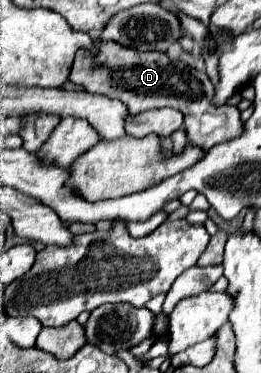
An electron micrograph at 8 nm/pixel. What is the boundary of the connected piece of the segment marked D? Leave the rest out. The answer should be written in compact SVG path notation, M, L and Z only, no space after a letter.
M97 43L99 45L99 55L97 59L91 57L89 51L77 51L75 55L75 63L69 75L71 83L83 85L89 93L97 93L97 95L107 95L111 99L119 99L125 103L129 115L137 115L141 111L151 111L151 109L161 109L161 107L171 107L183 113L183 129L187 133L187 139L191 145L209 151L213 145L231 141L235 137L241 135L243 131L243 123L239 119L239 109L233 105L223 105L223 107L213 107L211 105L211 97L213 97L213 83L209 81L205 71L197 71L181 61L171 61L165 53L161 51L149 51L149 53L141 53L137 49L129 49L129 47L121 47L119 43Z

